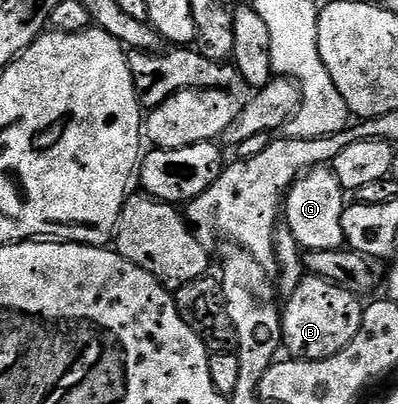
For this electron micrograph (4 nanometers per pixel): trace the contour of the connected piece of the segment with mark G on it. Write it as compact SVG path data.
M329 165L315 166L307 170L284 195L284 225L296 236L303 251L341 250L346 237L342 227L344 191L340 180Z

